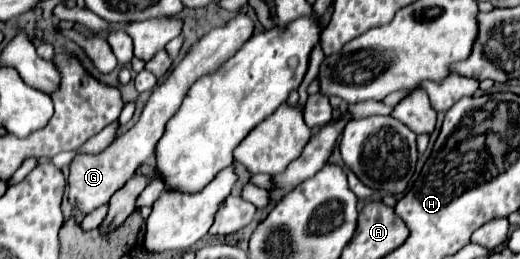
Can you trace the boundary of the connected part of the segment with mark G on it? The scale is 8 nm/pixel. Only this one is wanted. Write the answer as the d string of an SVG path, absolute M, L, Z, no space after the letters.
M236 16L224 28L214 28L212 32L208 32L198 44L194 44L194 48L188 50L186 58L180 64L174 66L174 70L162 82L162 86L154 88L140 120L128 132L124 132L118 140L114 140L106 150L102 150L98 154L78 154L78 156L74 156L74 160L70 164L70 176L68 176L68 200L70 200L70 204L74 204L84 214L90 214L92 210L108 204L110 196L134 176L136 168L142 162L146 162L148 158L154 158L156 142L160 140L166 122L178 112L178 108L180 108L182 100L186 98L190 86L196 80L200 80L202 76L216 72L228 58L232 58L238 52L238 48L252 36L252 30L254 30L254 24L248 16Z

